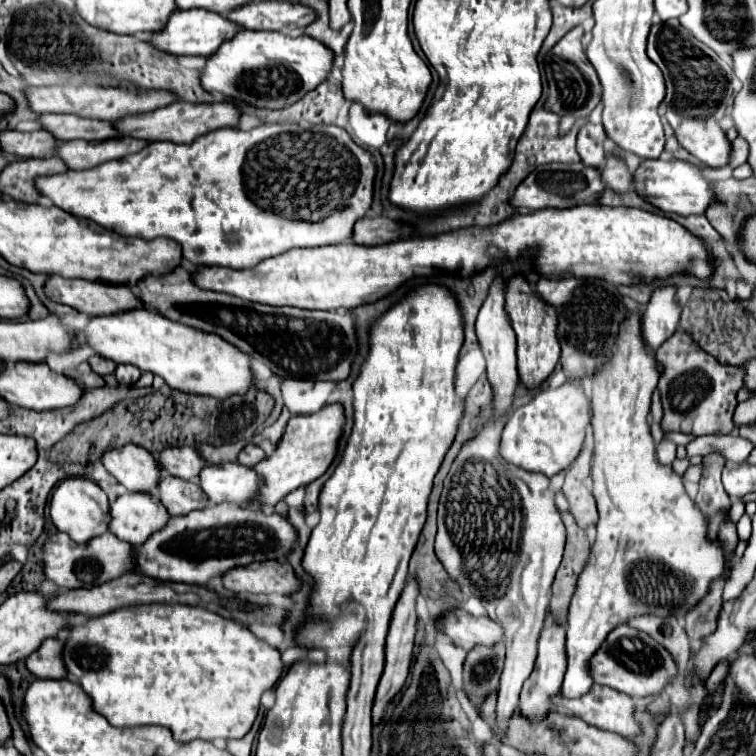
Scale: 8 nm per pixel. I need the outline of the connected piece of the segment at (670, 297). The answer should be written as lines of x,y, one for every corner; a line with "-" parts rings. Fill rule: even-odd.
675,287
655,289
643,313
643,339
653,351
657,351
657,347
661,347
679,325
681,305
677,303
675,293

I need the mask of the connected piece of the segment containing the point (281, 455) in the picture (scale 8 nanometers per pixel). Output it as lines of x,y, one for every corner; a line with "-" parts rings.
341,403
325,405
321,411
317,411
313,415
291,417
287,423
287,429
279,441
277,451
253,467
255,471
259,471
259,475
263,475
263,487
259,489
255,507
275,505
293,489
297,489
301,485
309,485
311,481
319,479
329,469
329,465
333,463
333,459
337,455
343,429
345,429
345,411
343,411

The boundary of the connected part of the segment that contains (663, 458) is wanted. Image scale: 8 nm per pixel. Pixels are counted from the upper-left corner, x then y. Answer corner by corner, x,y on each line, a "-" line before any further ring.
663,439
663,441
657,445
657,459
659,459
659,463
663,463
663,465
671,465
673,459
675,459
675,443
669,441
669,439

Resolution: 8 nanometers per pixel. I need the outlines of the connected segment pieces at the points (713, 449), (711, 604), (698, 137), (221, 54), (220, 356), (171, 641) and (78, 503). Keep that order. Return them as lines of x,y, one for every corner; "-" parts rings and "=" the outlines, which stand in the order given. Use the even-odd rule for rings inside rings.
703,435
687,445
687,455
723,455
731,463
743,463
753,451
753,445
739,435
=
717,579
711,585
711,595
703,603
699,603
691,613
687,613
687,635
691,639
691,645
697,647
703,637
707,637
711,631
715,631
715,623
721,611
721,593
723,593
725,579
=
677,19
651,27
647,39
647,55
659,65
667,83
667,121
675,131
681,147
709,167
725,167
731,157
731,141
719,121
725,117
727,105
733,99
731,77
733,69
705,43
697,41
=
239,31
239,35
223,43
221,49
207,59
207,67
201,73
201,83
207,91
223,93
229,101
235,103
281,109
285,105
299,101
307,91
315,89
321,81
325,81
331,67
333,67
333,51
309,35
291,37
277,31
=
133,309
121,315
95,317
81,331
81,341
115,363
131,363
141,371
163,377
171,389
183,393
229,399
233,395
245,395
253,385
251,361
243,351
219,339
215,333
203,333
183,323
167,321
167,317
153,309
=
137,605
137,607
117,609
117,611
111,611
101,617
93,617
85,625
71,629
71,637
65,643
63,659
65,659
67,671
77,679
77,683
83,687
83,691
93,697
93,707
101,715
105,715
111,725
115,725
115,727
163,725
173,733
173,739
179,743
189,743
193,739
213,741
213,739
241,739
241,737
245,737
255,723
261,695
277,683
277,679
281,677
281,671
283,671
283,661
281,661
279,649
273,649
267,641
257,639
247,629
247,625
243,625
231,617
221,617
213,611
207,611
205,607
195,607
195,605
=
83,477
65,479
63,483
59,483
53,489
51,519
53,519
55,527
59,531
67,533
71,539
75,539
75,543
89,543
91,539
103,535
109,529
109,523
111,523
109,497
97,483
93,483
89,479
83,479

